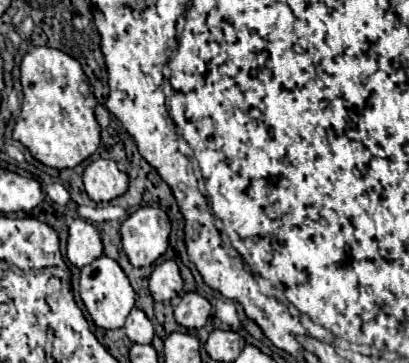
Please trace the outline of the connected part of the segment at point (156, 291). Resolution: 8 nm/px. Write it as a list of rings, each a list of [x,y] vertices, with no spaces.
[[[166,260],[154,268],[150,274],[150,294],[156,302],[172,300],[180,290],[184,282],[180,276],[180,268],[174,260]]]

